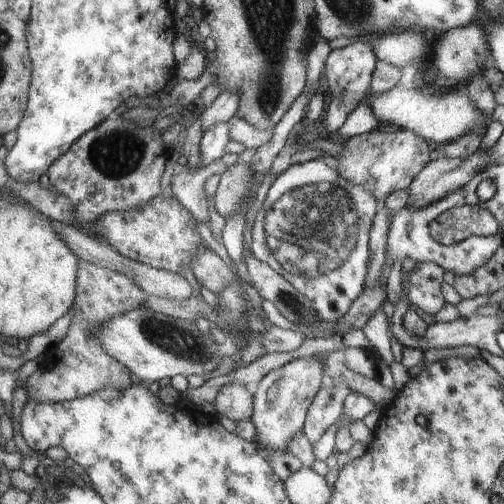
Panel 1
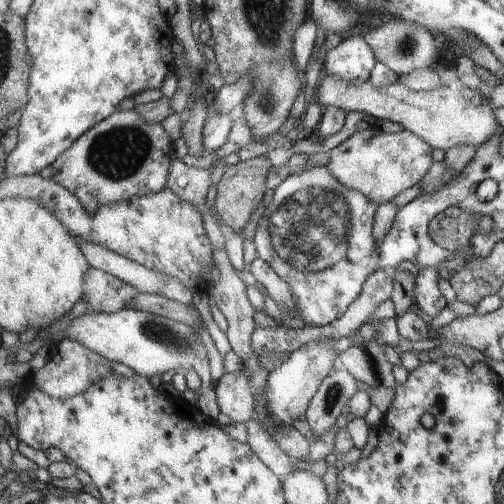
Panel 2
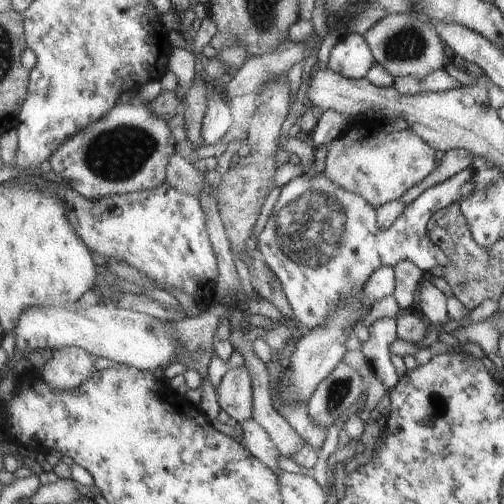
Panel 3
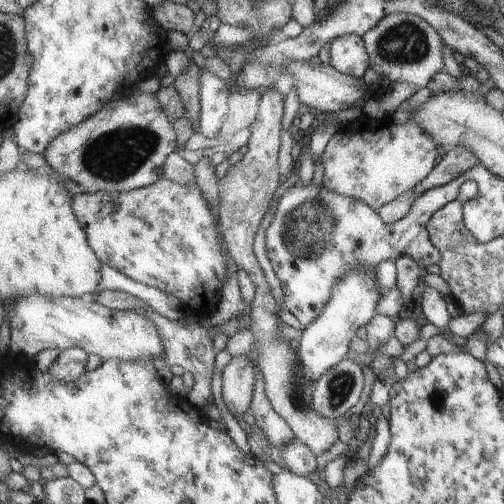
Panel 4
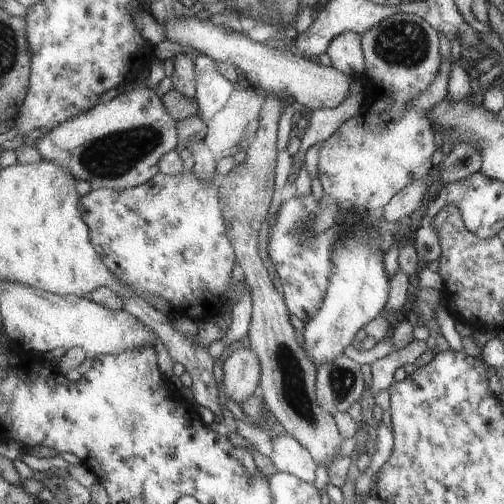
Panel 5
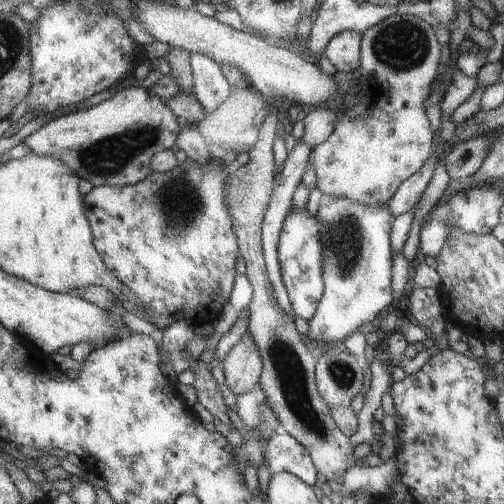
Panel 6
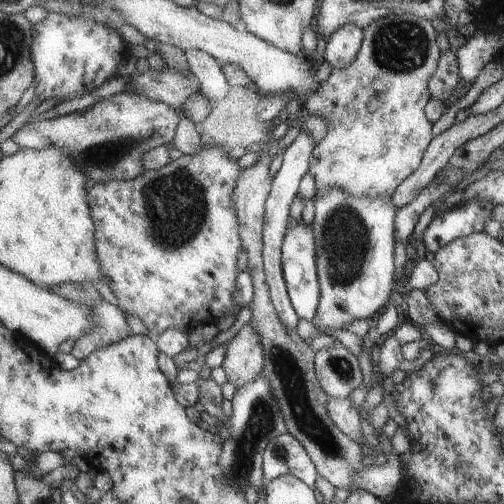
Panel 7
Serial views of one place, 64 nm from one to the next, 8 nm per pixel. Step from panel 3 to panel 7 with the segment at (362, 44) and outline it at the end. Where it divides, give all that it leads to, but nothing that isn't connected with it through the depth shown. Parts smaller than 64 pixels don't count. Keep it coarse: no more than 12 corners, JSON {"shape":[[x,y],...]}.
{"shape":[[345,24],[329,34],[323,62],[345,68],[357,58],[363,28]]}

